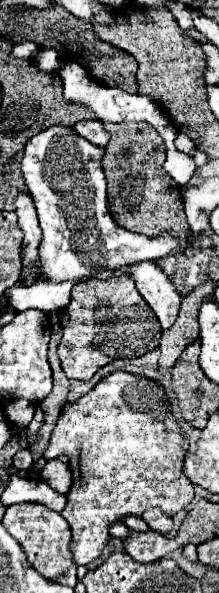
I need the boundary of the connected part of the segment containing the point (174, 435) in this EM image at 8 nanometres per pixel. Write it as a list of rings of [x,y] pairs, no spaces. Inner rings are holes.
[[[112,372],[78,402],[66,404],[54,426],[50,444],[46,446],[43,457],[51,460],[60,454],[66,454],[74,476],[74,488],[70,488],[70,492],[66,494],[68,504],[60,512],[72,530],[70,550],[74,556],[74,564],[82,566],[94,562],[111,537],[108,524],[122,520],[122,516],[126,514],[142,514],[144,510],[154,506],[160,506],[170,516],[184,510],[194,500],[194,486],[180,470],[186,452],[188,438],[184,438],[178,422],[170,412],[166,392],[160,384],[148,378],[140,378],[128,372]]]

